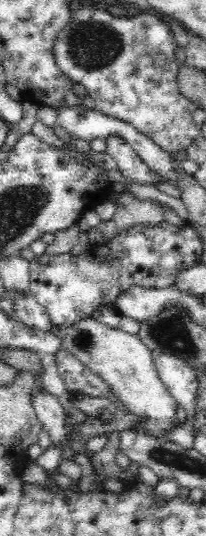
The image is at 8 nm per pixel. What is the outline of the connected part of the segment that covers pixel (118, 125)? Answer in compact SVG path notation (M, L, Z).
M78 106L78 108L60 108L58 110L58 122L56 122L56 126L62 126L70 136L78 136L78 138L84 138L84 140L94 140L94 138L102 138L102 140L108 140L110 136L118 136L118 138L124 138L134 150L136 150L136 154L138 154L138 158L142 160L142 162L146 162L146 166L148 168L152 168L154 172L158 172L162 178L166 178L168 180L168 184L178 184L178 170L174 168L174 164L172 164L172 160L170 160L170 152L164 152L162 148L158 148L156 144L154 144L154 140L150 140L146 134L140 134L132 124L128 124L128 122L124 122L124 120L116 120L116 118L110 118L110 116L106 116L106 114L102 114L102 112L98 112L96 108L94 110L88 110L86 106Z

